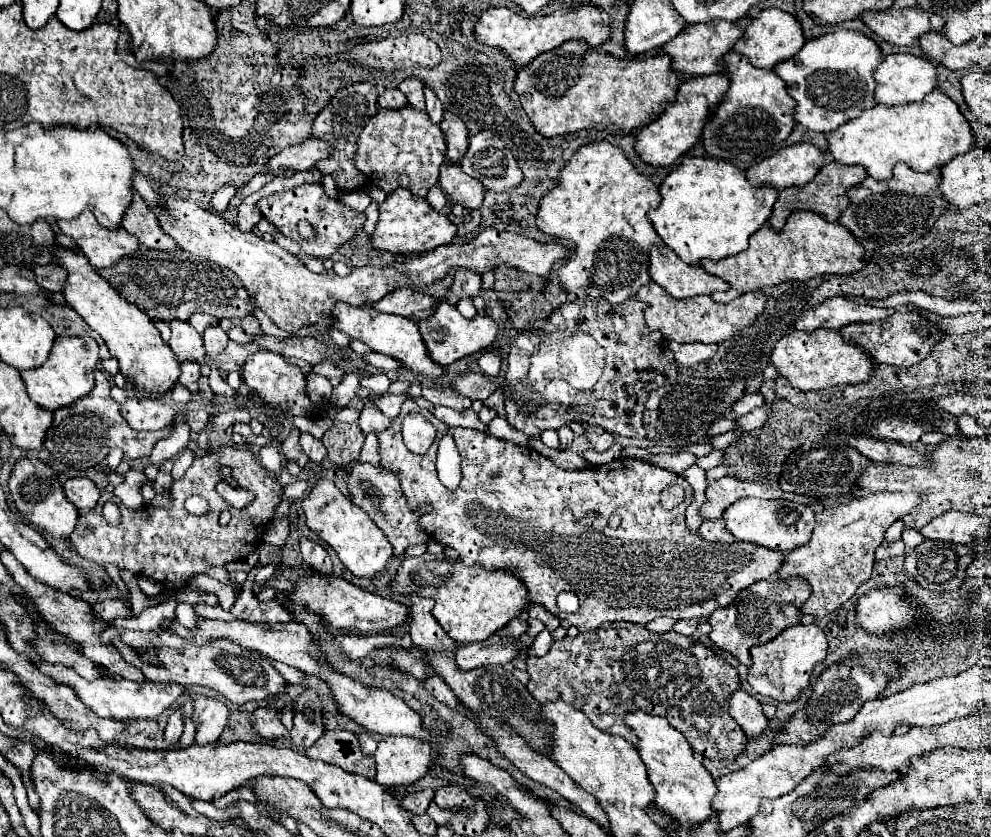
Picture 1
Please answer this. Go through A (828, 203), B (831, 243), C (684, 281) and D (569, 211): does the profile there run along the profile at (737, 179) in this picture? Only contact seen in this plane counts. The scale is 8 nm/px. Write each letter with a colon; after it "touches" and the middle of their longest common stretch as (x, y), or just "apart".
A: touches (772, 207)
B: touches (733, 254)
C: touches (680, 257)
D: touches (650, 220)

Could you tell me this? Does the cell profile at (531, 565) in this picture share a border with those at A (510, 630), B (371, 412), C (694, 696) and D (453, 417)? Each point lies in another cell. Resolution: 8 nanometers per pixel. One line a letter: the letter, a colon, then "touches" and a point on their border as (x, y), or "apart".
A: apart
B: touches (386, 427)
C: touches (613, 622)
D: touches (456, 426)

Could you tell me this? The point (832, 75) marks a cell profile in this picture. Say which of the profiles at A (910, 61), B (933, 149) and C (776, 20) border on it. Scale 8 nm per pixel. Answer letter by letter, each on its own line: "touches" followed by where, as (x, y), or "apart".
A: touches (874, 79)
B: touches (850, 119)
C: touches (790, 57)

